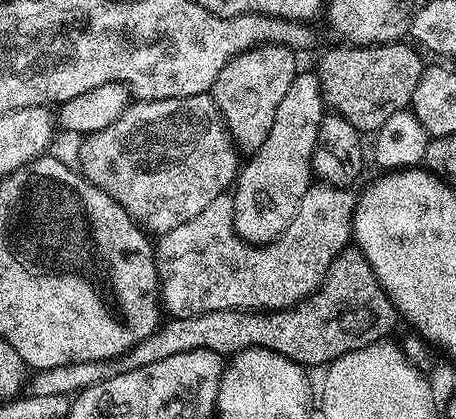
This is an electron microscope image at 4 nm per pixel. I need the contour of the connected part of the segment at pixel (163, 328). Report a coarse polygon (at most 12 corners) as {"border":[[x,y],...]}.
{"border":[[358,247],[286,309],[164,320],[107,361],[36,369],[30,396],[75,395],[185,351],[268,349],[304,367],[392,336]]}

